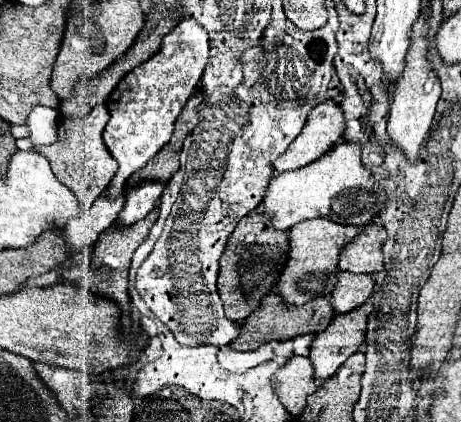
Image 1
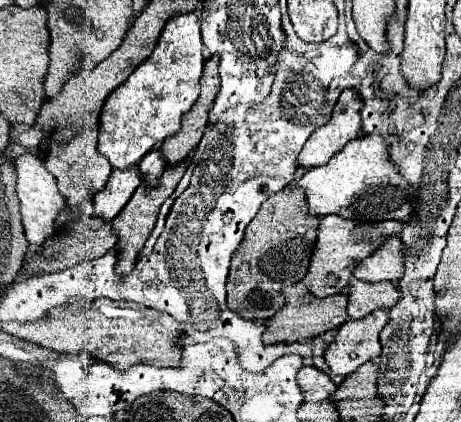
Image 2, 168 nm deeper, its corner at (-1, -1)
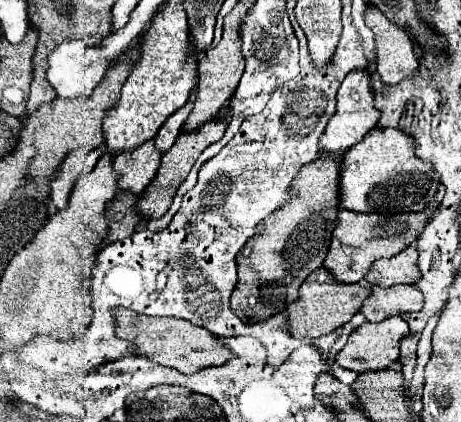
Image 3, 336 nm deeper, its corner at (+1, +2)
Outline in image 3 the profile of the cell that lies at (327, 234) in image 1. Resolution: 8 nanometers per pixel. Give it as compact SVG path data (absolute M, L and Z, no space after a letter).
M341 210L339 212L339 222L333 230L333 240L329 254L323 262L325 268L333 272L333 276L339 282L359 282L365 278L365 274L371 270L373 262L379 258L391 258L411 246L419 234L423 232L423 226L427 226L433 210L423 210L423 212L409 212L409 214L361 214L361 212L349 212Z

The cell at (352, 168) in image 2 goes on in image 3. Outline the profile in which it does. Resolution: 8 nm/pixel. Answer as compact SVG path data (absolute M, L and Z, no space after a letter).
M375 128L343 156L339 206L353 212L419 212L435 200L439 184L439 174L433 166L415 156L415 140L411 134L399 128Z

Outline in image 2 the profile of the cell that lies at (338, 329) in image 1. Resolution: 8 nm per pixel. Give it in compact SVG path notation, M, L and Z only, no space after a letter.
M373 311L369 317L347 321L339 327L333 343L325 349L325 363L329 375L349 375L365 361L381 353L379 333L387 323L387 311Z

